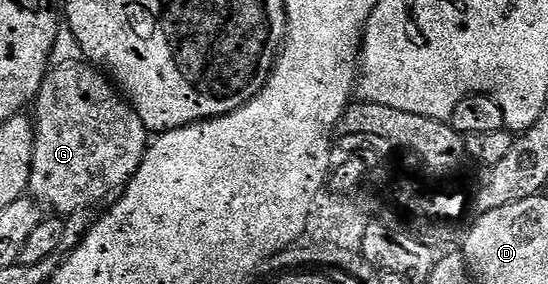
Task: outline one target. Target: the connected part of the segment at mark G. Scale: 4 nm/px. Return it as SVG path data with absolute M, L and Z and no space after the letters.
M85 62L55 66L38 90L33 107L34 152L29 194L43 208L51 207L59 211L62 217L85 212L85 207L100 202L105 195L113 196L129 183L140 161L146 156L148 132L144 121L140 121L134 108L116 90L115 84L101 70Z

